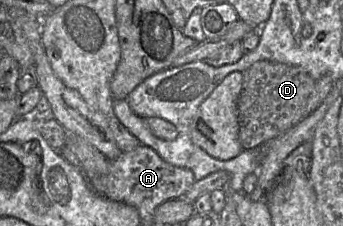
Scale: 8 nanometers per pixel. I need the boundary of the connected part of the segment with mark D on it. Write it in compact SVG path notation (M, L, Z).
M261 60L242 72L243 83L238 99L239 140L244 150L259 150L280 137L310 115L307 103L316 80L303 68Z

